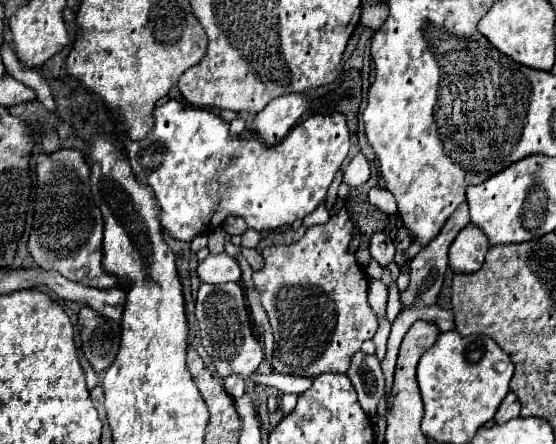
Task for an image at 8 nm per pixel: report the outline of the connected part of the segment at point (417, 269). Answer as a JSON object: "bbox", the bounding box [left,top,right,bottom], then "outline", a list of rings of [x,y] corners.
{"bbox":[399,203,469,309],"outline":[[[463,203],[449,219],[447,223],[443,225],[443,229],[439,231],[439,235],[427,245],[423,247],[423,251],[411,259],[411,271],[409,271],[409,287],[405,291],[399,293],[399,301],[401,301],[401,309],[409,309],[409,307],[415,307],[415,305],[423,305],[423,307],[431,307],[435,305],[435,299],[441,291],[441,285],[443,285],[443,275],[447,271],[447,251],[449,251],[449,245],[453,243],[453,239],[457,237],[457,233],[469,223],[469,217],[467,217],[467,203]]]}

